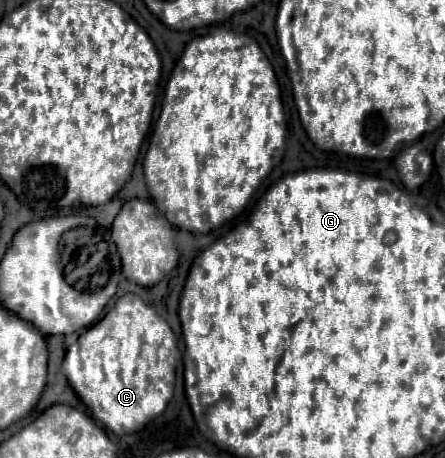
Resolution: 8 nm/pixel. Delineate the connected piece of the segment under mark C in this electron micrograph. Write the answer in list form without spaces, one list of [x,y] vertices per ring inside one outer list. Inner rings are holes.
[[[124,294],[102,320],[88,328],[77,343],[66,349],[62,370],[94,418],[120,436],[138,432],[144,424],[164,412],[174,392],[179,359],[177,341],[169,324],[156,314],[152,306],[144,304],[140,296]],[[92,348],[94,356],[90,356]],[[100,354],[108,356],[102,360]]]

